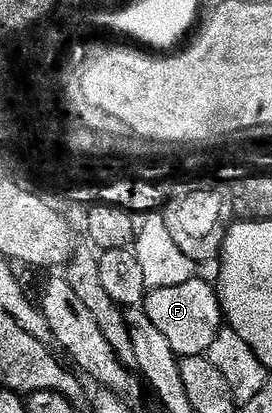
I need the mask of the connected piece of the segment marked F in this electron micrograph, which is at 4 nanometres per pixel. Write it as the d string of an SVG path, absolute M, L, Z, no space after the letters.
M195 277L183 285L150 290L143 300L143 310L151 321L155 321L159 333L167 337L167 342L178 357L205 355L223 326L217 288L212 282L204 283L201 277Z

